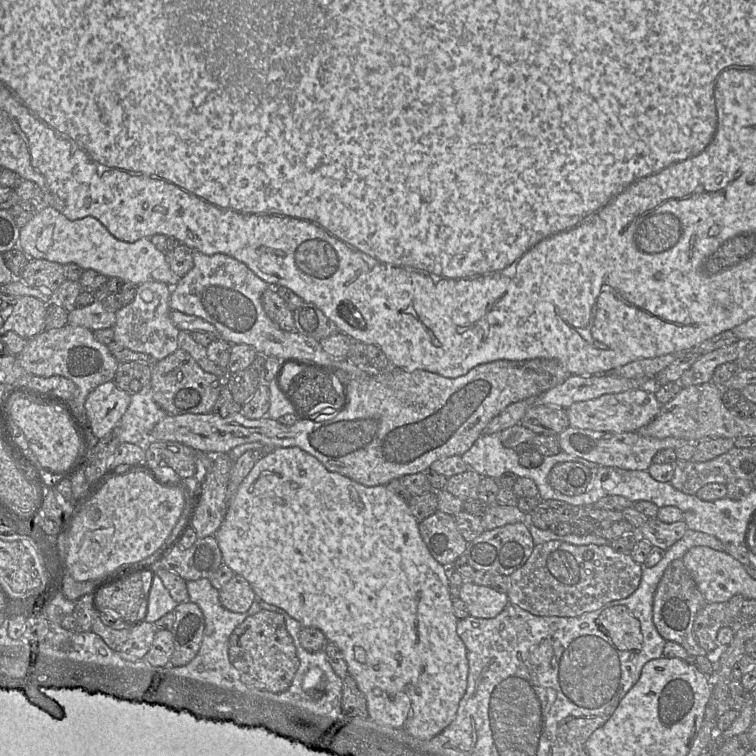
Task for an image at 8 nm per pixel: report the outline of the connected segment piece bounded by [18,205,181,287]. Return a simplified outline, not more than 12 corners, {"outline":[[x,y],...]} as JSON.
{"outline":[[42,206],[20,229],[29,259],[137,285],[181,279],[150,239]]}

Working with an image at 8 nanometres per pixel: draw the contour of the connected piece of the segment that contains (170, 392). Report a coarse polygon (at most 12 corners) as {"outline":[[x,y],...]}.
{"outline":[[181,348],[152,365],[169,415],[211,413],[223,379]]}

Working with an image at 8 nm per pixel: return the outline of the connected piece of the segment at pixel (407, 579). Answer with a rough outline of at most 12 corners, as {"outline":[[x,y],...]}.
{"outline":[[299,447],[215,537],[339,647],[370,719],[432,739],[467,689],[448,568],[405,498]]}

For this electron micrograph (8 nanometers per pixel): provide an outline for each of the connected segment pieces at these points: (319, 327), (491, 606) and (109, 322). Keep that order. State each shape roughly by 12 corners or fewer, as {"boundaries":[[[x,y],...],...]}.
{"boundaries":[[[313,303],[293,311],[295,331],[317,341],[340,332]],[[465,582],[459,598],[469,615],[494,618],[510,602],[507,594]],[[100,301],[68,312],[67,323],[91,331],[113,328],[116,312]]]}

